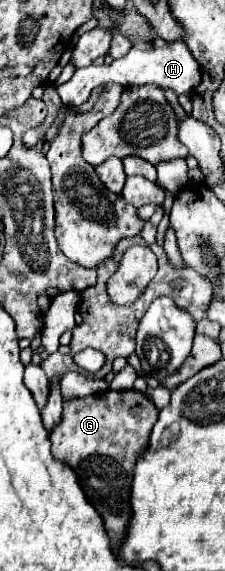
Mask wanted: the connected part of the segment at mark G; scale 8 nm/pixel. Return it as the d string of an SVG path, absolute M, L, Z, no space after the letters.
M106 390L66 402L62 420L50 434L52 456L66 462L76 472L88 502L104 518L104 526L116 554L120 552L128 534L134 466L140 454L146 450L150 430L158 420L158 408L152 404L152 400L146 394L134 392L136 390L126 390L126 394L118 394L114 390Z

